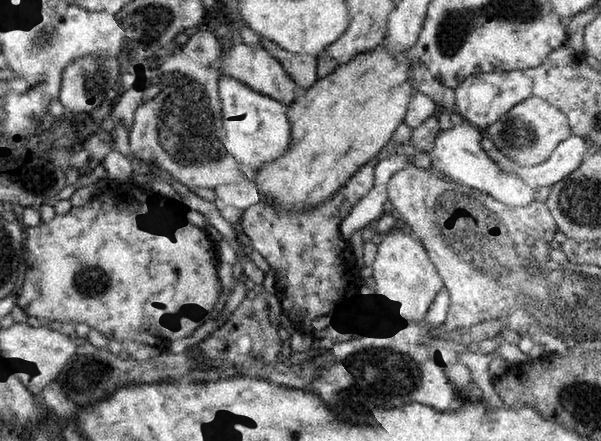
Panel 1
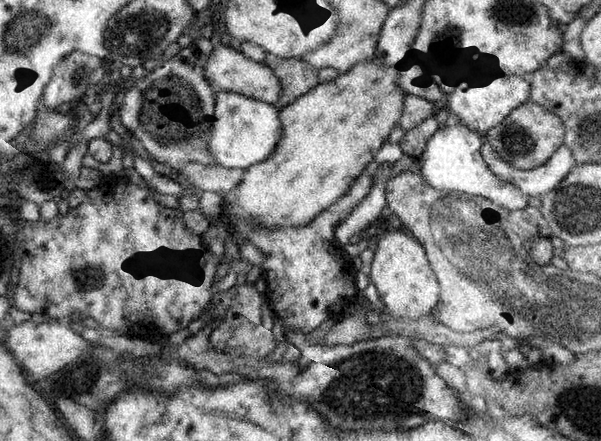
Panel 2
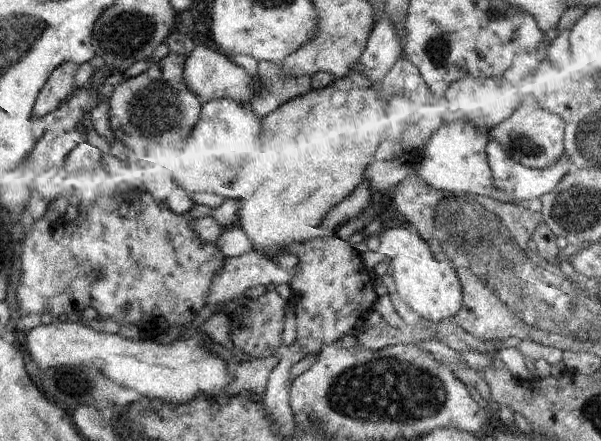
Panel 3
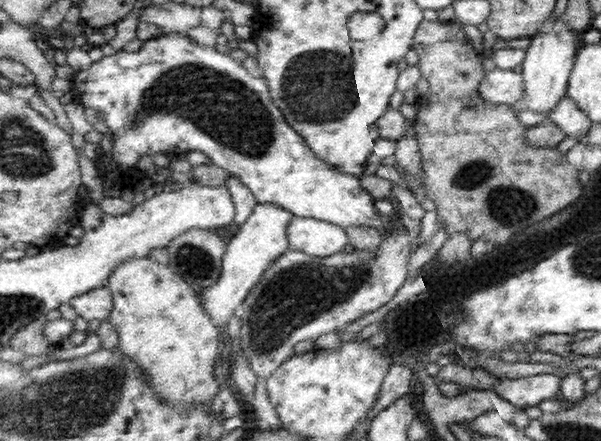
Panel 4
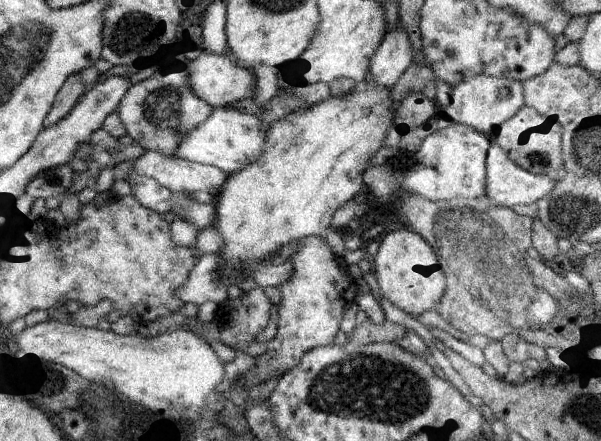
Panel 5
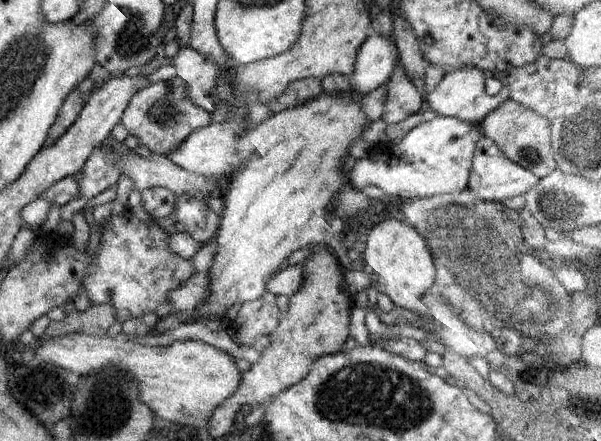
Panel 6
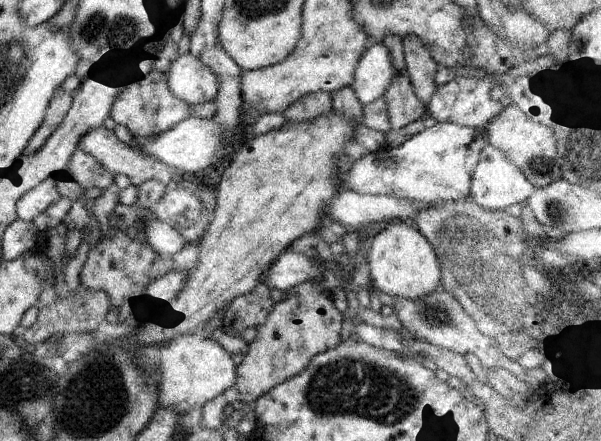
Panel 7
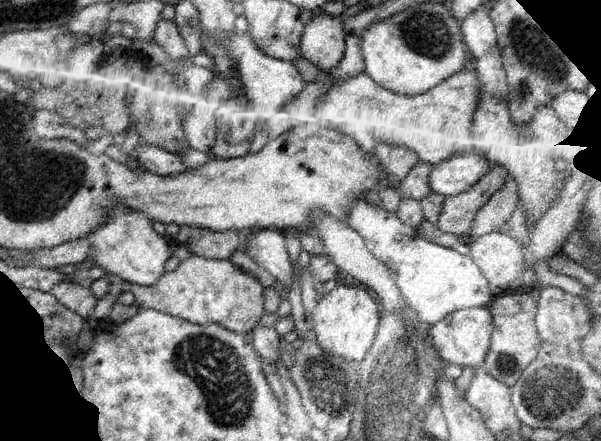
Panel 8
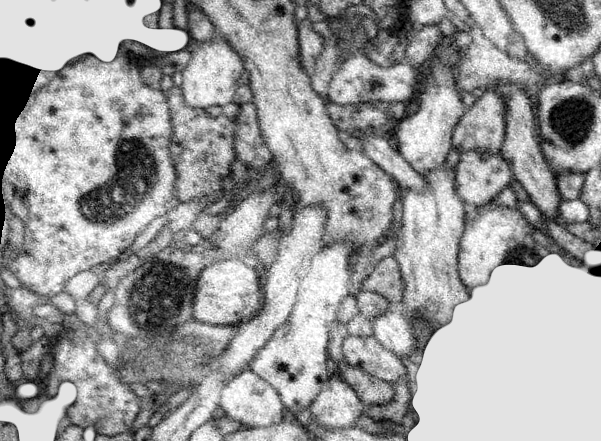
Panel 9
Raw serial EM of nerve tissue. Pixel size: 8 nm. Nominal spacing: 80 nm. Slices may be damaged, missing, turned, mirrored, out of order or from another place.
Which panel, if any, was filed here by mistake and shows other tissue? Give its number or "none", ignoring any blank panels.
4

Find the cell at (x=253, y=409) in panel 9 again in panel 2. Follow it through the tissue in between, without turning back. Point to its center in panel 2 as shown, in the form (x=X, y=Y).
(x=544, y=180)

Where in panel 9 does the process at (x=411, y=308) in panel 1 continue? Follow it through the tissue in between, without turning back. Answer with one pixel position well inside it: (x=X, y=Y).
(x=226, y=291)

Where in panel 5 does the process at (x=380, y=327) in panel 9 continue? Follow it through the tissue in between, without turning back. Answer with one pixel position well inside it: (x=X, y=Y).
(x=395, y=56)

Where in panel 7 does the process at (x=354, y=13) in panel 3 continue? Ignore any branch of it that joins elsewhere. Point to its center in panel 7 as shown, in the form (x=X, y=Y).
(x=333, y=44)

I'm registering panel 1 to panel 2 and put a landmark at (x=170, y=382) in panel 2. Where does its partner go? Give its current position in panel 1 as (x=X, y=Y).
(x=169, y=387)

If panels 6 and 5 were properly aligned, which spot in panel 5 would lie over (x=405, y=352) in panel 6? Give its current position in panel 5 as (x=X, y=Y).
(x=397, y=345)

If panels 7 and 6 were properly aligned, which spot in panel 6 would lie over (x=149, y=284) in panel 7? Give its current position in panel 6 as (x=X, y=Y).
(x=157, y=291)

